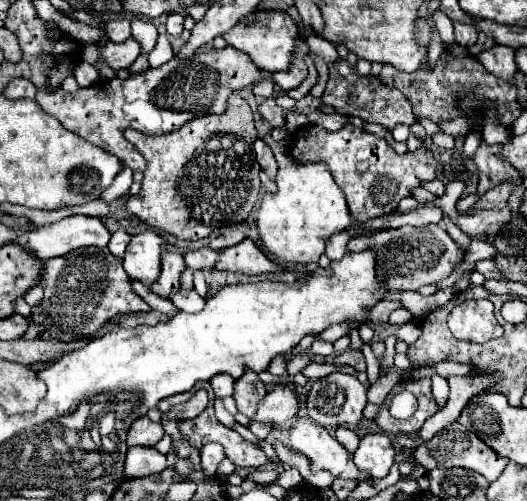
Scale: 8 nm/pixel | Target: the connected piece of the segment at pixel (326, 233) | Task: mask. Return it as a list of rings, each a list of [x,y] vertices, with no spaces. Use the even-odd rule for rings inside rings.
[[[271,136],[265,138],[269,148],[275,148],[275,160],[279,164],[277,172],[277,194],[267,194],[261,192],[261,206],[259,206],[259,218],[257,218],[257,228],[261,234],[261,240],[265,248],[281,262],[281,264],[307,264],[307,262],[317,262],[319,256],[325,252],[325,244],[329,236],[347,230],[353,220],[343,196],[343,190],[333,182],[329,168],[323,162],[295,162],[289,152],[285,150],[287,146],[275,142]]]

